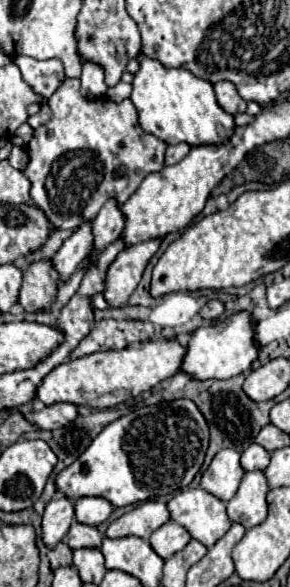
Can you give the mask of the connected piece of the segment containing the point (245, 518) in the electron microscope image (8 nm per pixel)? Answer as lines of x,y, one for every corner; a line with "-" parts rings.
259,470
245,472
237,494
227,502
227,514
229,514
231,522
243,524
247,530
261,524
267,518
267,500
265,500
267,492
269,492
269,484
267,484
267,478
265,478
263,472
259,472

